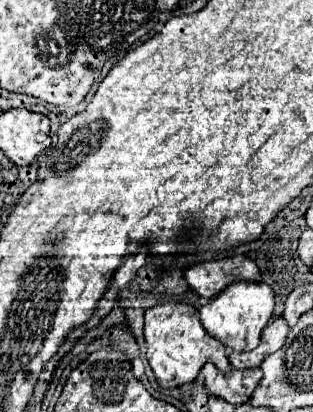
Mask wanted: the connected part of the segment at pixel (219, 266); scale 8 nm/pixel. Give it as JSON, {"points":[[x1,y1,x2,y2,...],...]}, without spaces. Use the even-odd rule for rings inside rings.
{"points":[[244,255,204,261,184,273,188,285,204,299,214,299,226,285,236,281,260,281,256,263]]}

